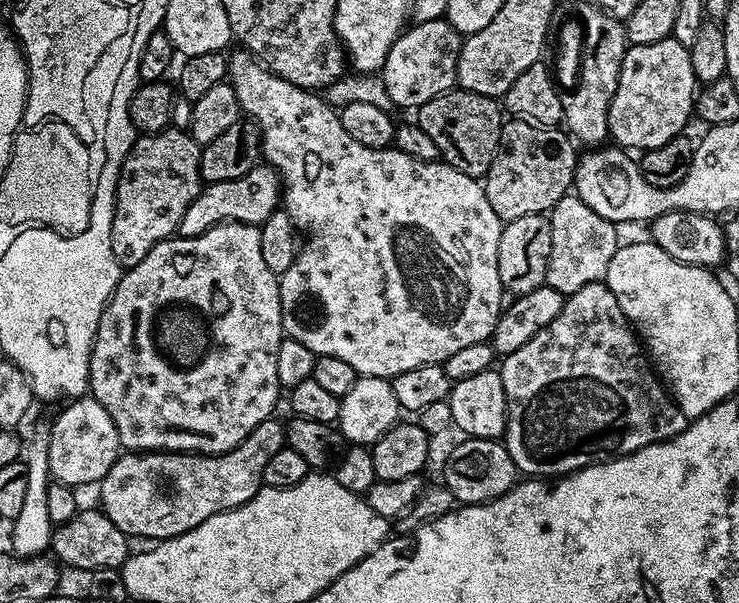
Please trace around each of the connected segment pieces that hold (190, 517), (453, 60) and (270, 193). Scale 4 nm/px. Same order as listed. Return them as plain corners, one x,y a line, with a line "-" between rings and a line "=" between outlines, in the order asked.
276,418
263,420
245,440
229,452
220,456
202,456
191,452
134,452
125,451
117,456
114,466
99,481
99,507
122,530
125,536
135,538
141,536
144,542
169,540
210,518
219,512
237,508
246,503
260,491
266,470
266,462
278,454
278,450
286,447
284,439
285,425
279,424
=
446,18
405,27
394,46
390,46
390,54
386,54
382,69
384,92
389,102
400,108
415,110
430,102
430,98
451,92
457,87
456,71
461,43
462,33
454,30
=
257,166
251,168
246,174
242,174
242,178
230,178
230,182
204,184
201,187
200,193
194,198
194,202
190,202
190,206
186,206
186,214
182,214
182,222
180,223
178,232
181,237
206,234
206,230
210,230
215,224
227,224
229,220
259,226
266,222
266,218
270,218
270,214
278,211
281,204
282,185
280,177
276,175
276,172
272,168

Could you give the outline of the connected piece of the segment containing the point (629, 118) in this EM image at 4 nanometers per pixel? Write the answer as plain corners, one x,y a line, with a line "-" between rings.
669,38
662,42
650,42
650,46
631,45
622,58
618,90
614,90
614,98
608,107
609,137
625,150
647,150
662,146
662,142
670,142
670,138
685,131
688,119
693,119
697,91
698,81
690,66
690,54
677,40

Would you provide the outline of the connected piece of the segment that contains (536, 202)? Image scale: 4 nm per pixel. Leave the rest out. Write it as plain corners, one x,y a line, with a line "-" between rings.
509,119
503,125
500,148
483,181
486,198
490,198
490,206
494,206
500,221
522,218
522,214
551,213
552,207
573,187
578,159
575,147
571,135
559,127
545,128
527,120

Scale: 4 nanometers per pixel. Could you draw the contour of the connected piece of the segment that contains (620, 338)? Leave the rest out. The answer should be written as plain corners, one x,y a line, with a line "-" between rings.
607,283
587,284
572,296
565,299
562,310
550,326
542,326
526,346
518,346
518,350
507,353
503,357
504,365
499,365
498,371
502,378
502,386
506,386
506,402
508,403
508,421
504,427
502,442
508,448
510,458
514,458
517,473
528,478
559,478
567,476
569,472
579,472
581,468
591,464
599,464
601,460
613,456
625,456
634,450
642,450
651,444
658,444
662,440
669,440
682,434
689,424
689,417
680,413
678,405
672,402
661,379
656,375
641,341
638,339
633,327
622,314
622,306
618,306
618,298
607,286

